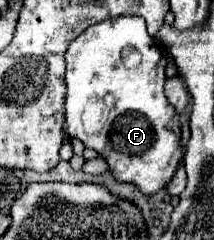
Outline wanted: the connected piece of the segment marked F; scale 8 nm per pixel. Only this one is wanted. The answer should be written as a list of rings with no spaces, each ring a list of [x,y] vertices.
[[[118,16],[90,26],[66,52],[66,132],[80,138],[86,148],[94,148],[106,158],[112,174],[120,182],[134,182],[144,194],[156,194],[174,176],[180,160],[180,116],[164,96],[166,54],[146,32],[138,16]]]

